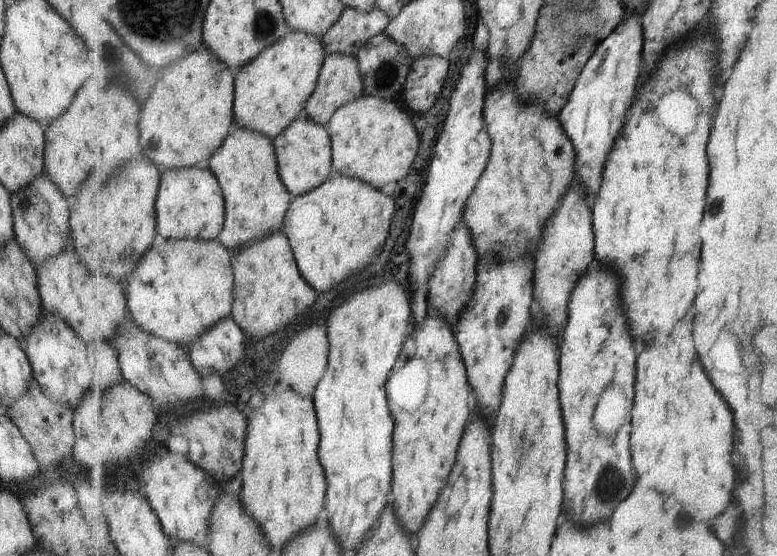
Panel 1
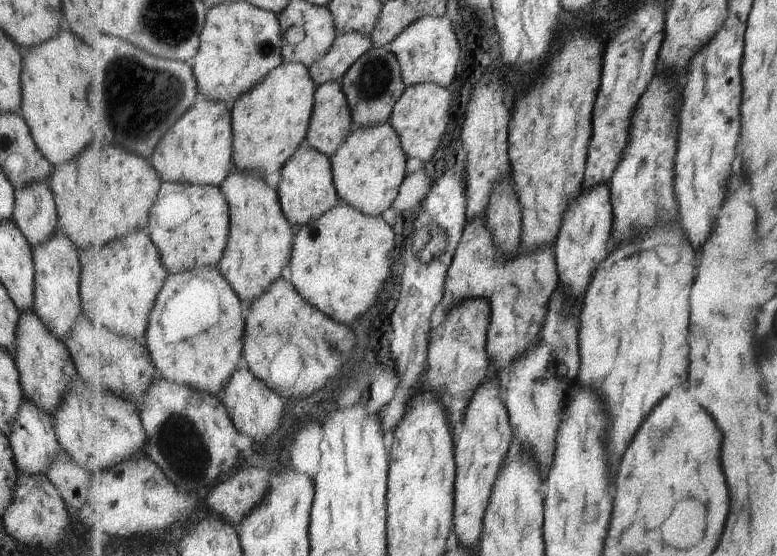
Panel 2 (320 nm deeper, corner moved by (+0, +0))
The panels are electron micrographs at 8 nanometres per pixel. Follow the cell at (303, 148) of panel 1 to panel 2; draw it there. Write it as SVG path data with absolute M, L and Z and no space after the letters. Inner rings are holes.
M308 140L302 142L295 156L282 168L280 186L277 188L283 212L296 229L321 218L333 210L342 200L334 181L332 158L315 150Z

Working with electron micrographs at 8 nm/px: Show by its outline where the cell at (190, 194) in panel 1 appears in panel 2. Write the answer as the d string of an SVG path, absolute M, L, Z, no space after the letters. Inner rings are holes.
M163 182L163 190L159 192L151 216L153 216L149 224L151 240L155 242L155 246L158 246L163 262L171 275L184 273L197 267L219 266L230 240L230 203L219 188Z

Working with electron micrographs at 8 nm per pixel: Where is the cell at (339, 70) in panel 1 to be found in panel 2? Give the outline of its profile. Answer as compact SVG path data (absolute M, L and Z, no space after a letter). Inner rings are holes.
M340 81L325 83L314 94L314 113L307 140L315 150L331 157L356 127Z

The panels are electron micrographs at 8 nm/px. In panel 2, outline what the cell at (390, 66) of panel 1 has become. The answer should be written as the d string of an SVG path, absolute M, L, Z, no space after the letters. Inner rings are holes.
M389 47L372 48L366 52L349 69L349 74L343 80L355 86L355 88L347 88L347 100L355 124L363 127L389 123L394 106L398 104L407 87L402 79L402 66L398 56L393 54Z

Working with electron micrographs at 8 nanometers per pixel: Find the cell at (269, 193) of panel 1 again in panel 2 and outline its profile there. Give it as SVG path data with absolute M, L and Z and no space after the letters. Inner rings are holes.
M231 172L221 190L230 203L230 240L219 271L247 307L283 276L281 272L289 266L293 256L293 236L297 229L283 212L277 188L267 180Z

